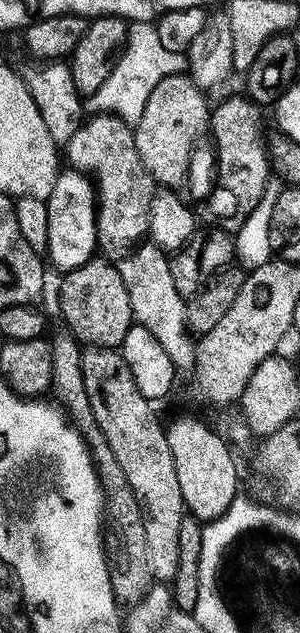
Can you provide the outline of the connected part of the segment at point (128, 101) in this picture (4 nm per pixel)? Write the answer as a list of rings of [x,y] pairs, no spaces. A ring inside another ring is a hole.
[[[132,22],[127,25],[123,45],[111,65],[106,82],[87,97],[86,104],[96,114],[107,114],[125,122],[134,122],[150,96],[150,90],[167,76],[178,76],[185,71],[186,56],[184,52],[166,50],[157,42],[156,31],[148,22]]]

